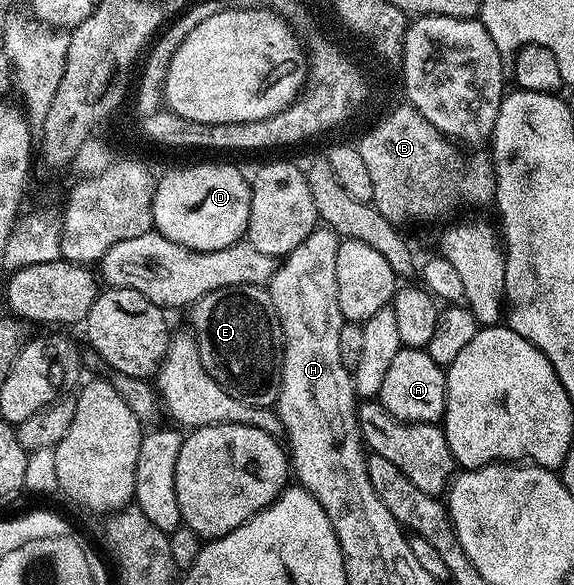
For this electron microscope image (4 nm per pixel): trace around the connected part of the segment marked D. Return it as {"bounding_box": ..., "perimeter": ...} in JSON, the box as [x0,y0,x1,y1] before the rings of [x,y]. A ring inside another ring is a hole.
{"bounding_box":[152,163,252,251],"perimeter":[[[192,163],[189,167],[176,167],[156,179],[152,225],[170,241],[189,247],[191,251],[226,249],[226,245],[241,242],[248,234],[251,196],[252,188],[246,175],[244,179],[243,173],[228,163]]]}

